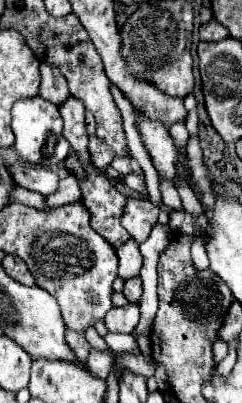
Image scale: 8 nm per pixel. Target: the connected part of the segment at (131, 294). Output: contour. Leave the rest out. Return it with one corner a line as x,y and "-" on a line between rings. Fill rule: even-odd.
129,278
129,280
125,280
125,286
123,286
123,294
125,294
125,298
127,298
127,302
131,304
131,302
139,302
139,298
141,298
141,278

